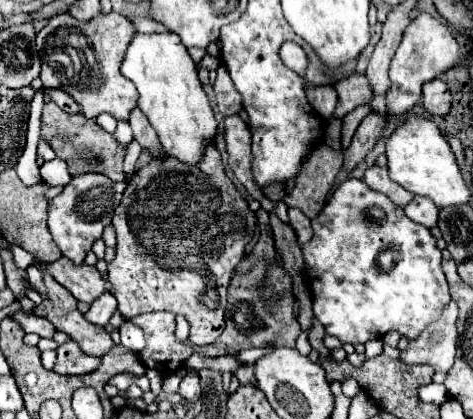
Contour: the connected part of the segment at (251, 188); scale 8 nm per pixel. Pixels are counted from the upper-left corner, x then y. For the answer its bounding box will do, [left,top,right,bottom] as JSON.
[225,116,289,222]

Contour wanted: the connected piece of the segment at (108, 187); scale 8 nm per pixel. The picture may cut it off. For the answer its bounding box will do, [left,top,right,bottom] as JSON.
[49,172,125,262]

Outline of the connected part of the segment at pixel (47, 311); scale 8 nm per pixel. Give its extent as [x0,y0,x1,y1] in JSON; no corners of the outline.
[35,272,115,356]

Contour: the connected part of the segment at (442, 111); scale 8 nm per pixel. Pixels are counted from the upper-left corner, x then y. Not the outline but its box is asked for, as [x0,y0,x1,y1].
[423,80,451,116]

